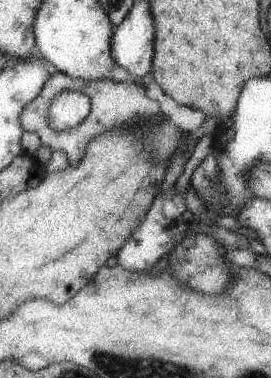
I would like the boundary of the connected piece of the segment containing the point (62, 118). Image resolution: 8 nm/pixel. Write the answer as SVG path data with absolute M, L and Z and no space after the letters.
M69 90L61 92L54 99L47 119L60 133L67 133L85 122L93 108L92 99L86 93Z

